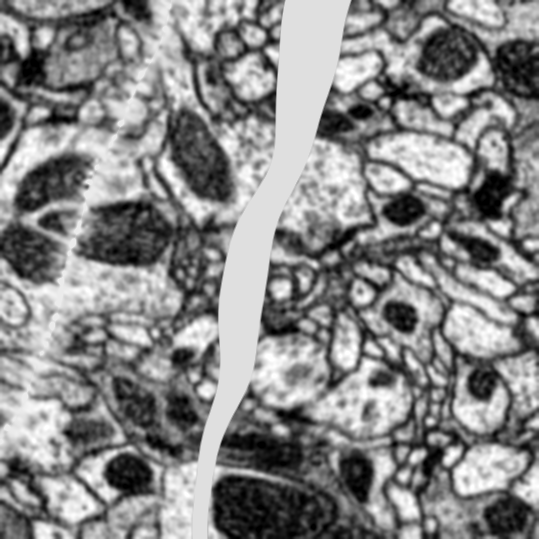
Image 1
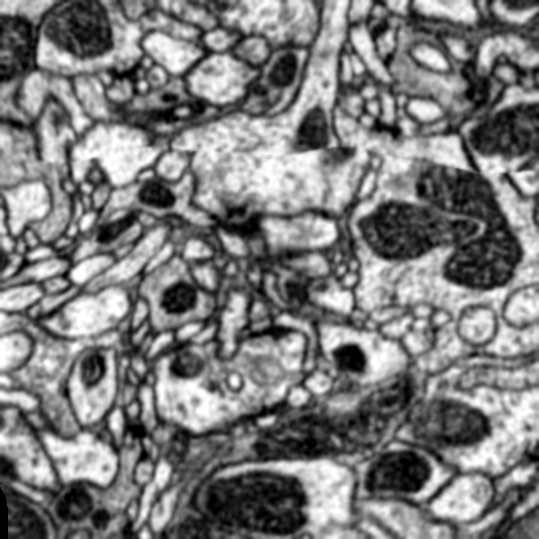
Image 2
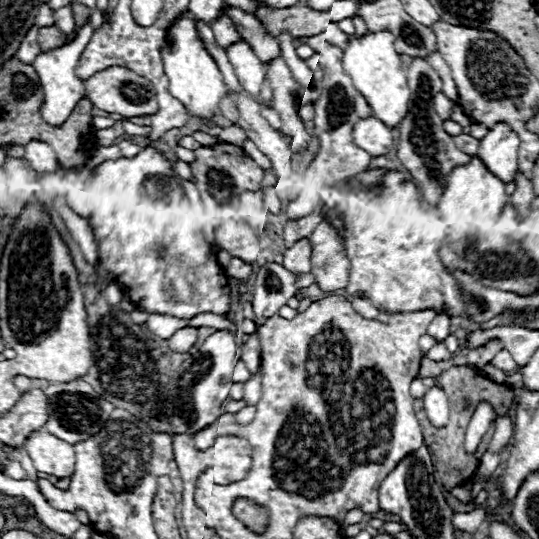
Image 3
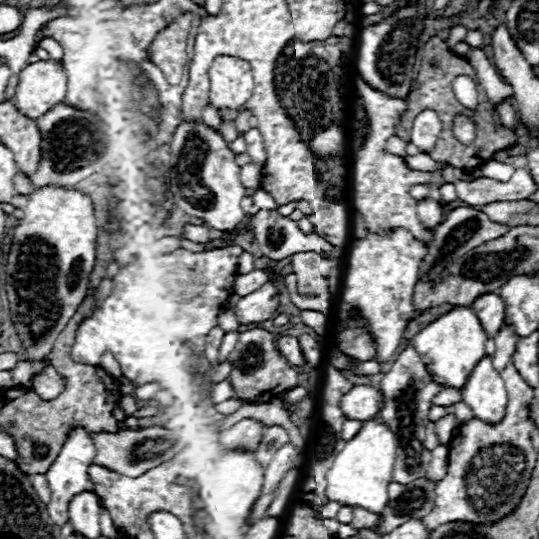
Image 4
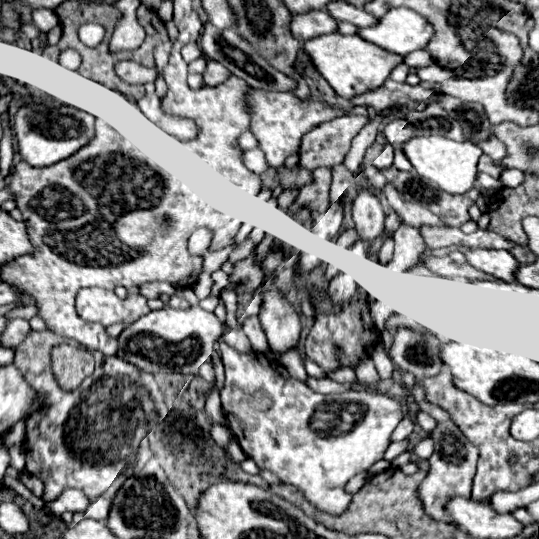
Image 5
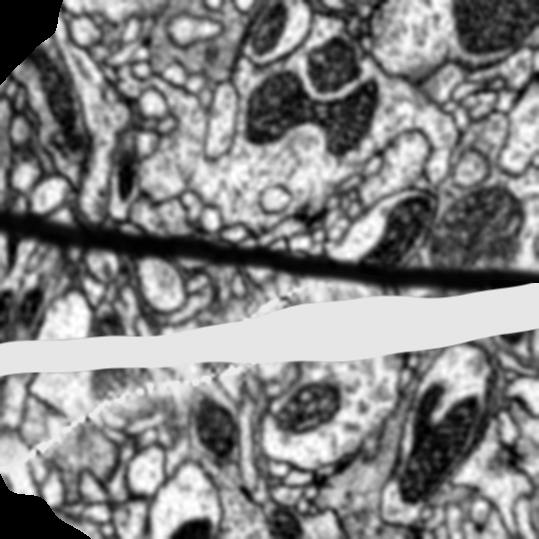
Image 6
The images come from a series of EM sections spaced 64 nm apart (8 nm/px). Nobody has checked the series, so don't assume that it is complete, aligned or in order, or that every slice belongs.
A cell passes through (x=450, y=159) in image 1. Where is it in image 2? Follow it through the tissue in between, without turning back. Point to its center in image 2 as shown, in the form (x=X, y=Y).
(x=121, y=161)

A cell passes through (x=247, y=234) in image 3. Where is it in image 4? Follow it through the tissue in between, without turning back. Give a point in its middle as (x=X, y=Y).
(x=258, y=305)

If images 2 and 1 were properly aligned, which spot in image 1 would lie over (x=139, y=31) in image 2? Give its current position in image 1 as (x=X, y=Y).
(x=393, y=51)

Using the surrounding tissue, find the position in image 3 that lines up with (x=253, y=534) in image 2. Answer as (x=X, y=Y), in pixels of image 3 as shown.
(x=1, y=308)

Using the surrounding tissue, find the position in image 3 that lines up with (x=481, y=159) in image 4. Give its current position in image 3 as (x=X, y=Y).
(x=481, y=372)

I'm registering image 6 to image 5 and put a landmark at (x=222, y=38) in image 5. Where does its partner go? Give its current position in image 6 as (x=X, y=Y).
(x=119, y=124)

